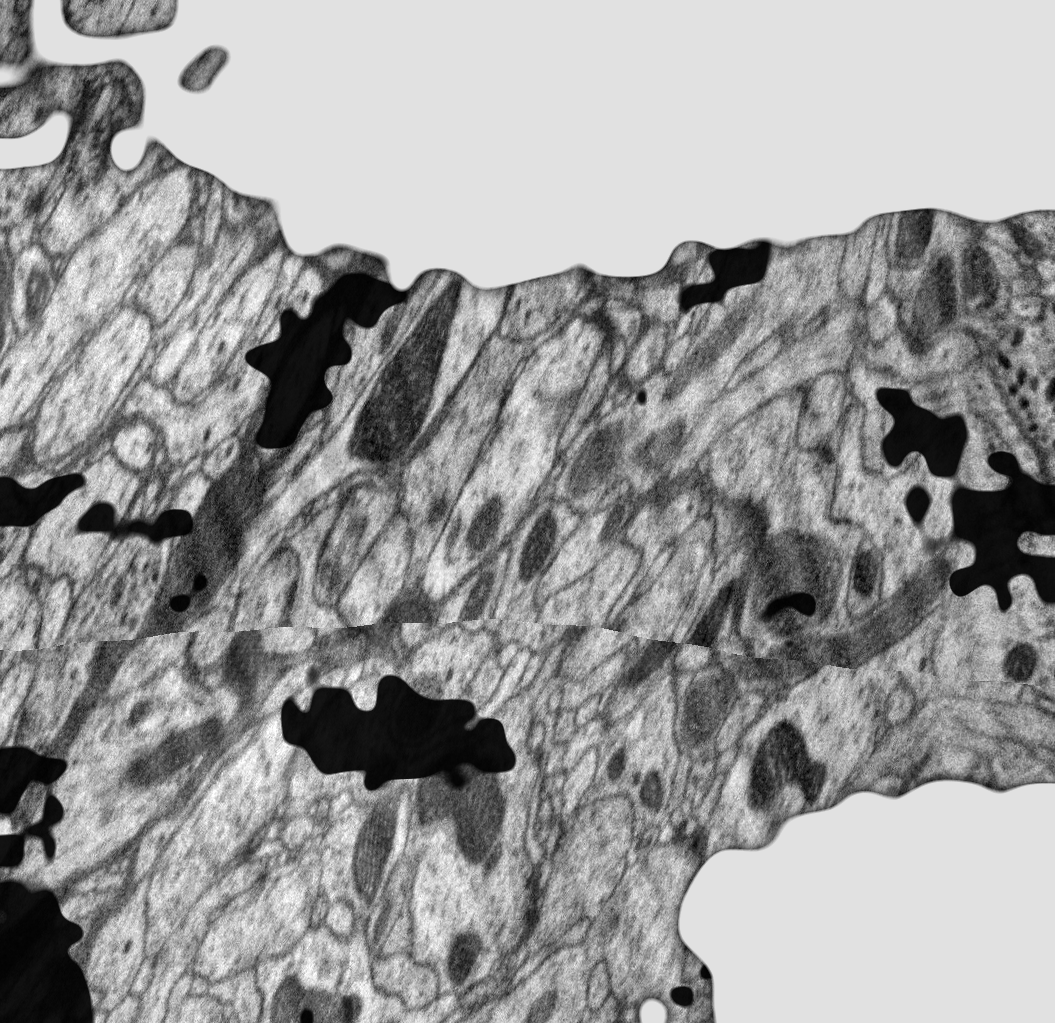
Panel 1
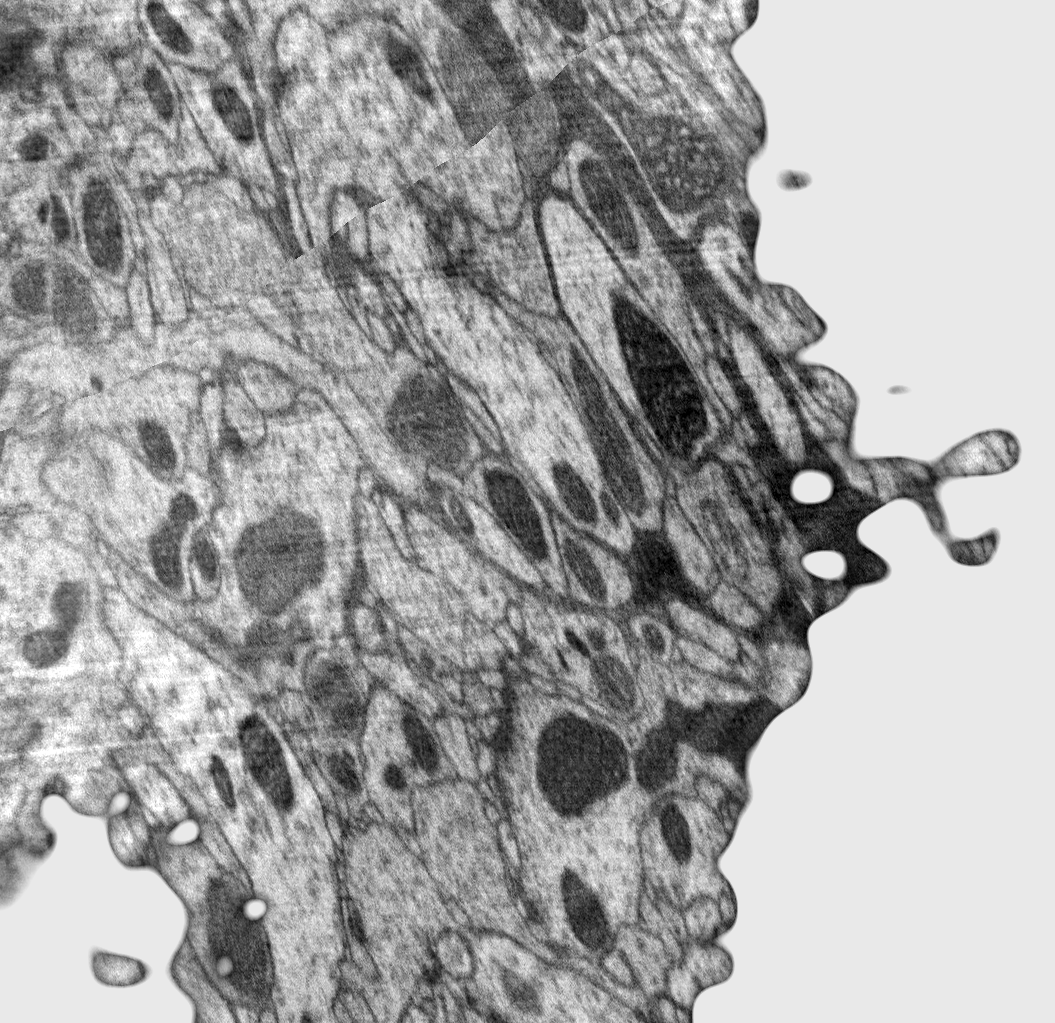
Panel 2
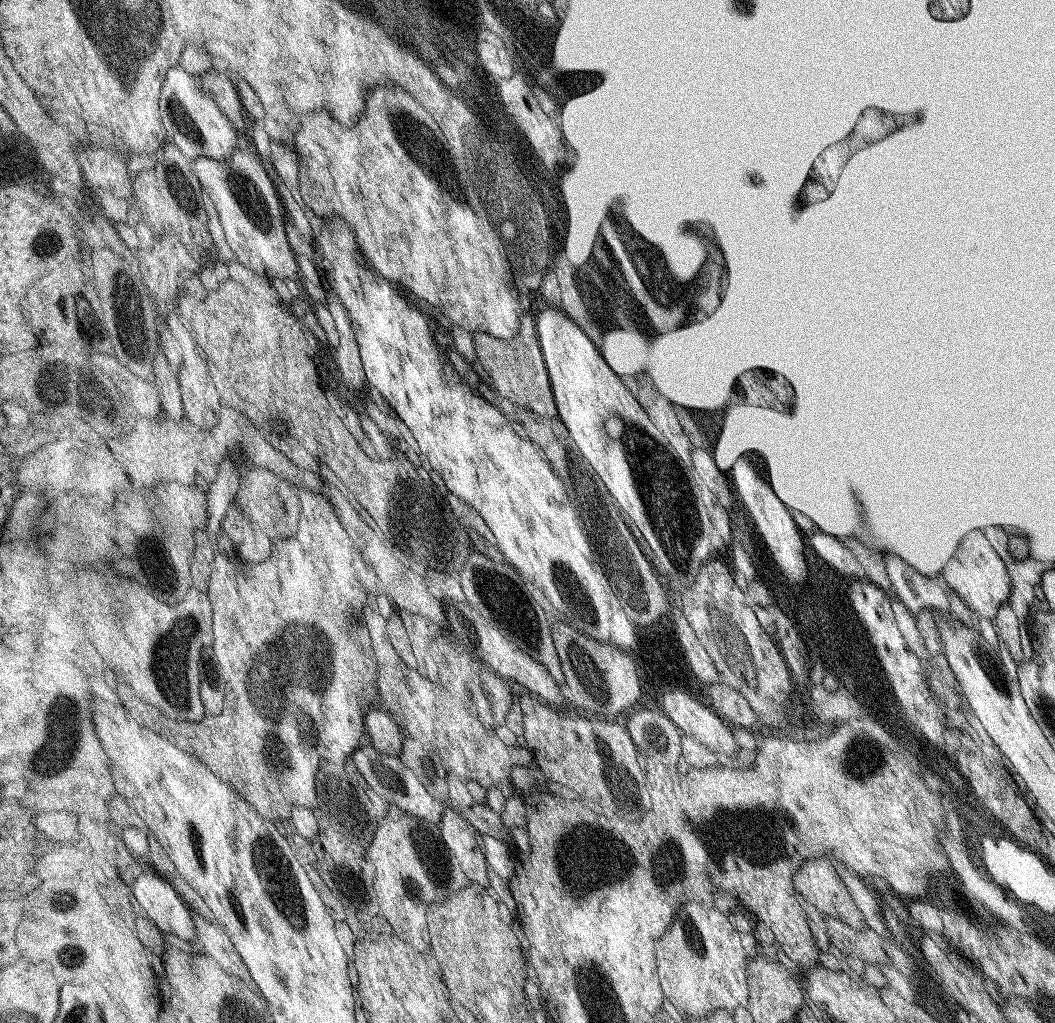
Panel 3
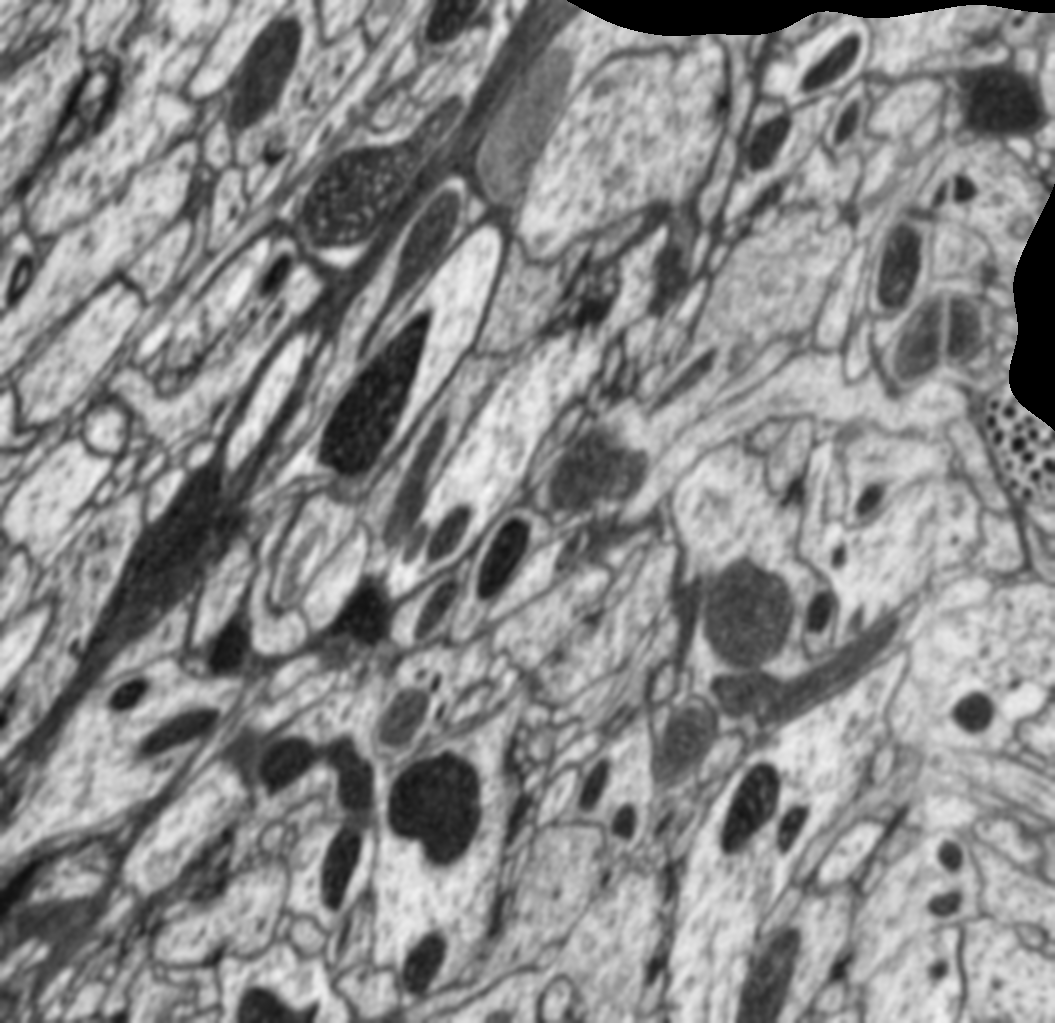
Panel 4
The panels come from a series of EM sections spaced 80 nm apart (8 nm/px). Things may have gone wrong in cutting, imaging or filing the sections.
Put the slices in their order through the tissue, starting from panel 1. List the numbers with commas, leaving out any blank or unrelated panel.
1, 4, 2, 3

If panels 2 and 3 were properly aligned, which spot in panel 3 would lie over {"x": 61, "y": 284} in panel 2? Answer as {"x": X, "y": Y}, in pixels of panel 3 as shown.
{"x": 84, "y": 376}

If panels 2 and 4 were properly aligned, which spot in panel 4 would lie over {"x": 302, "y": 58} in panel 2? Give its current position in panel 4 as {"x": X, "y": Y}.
{"x": 700, "y": 89}

